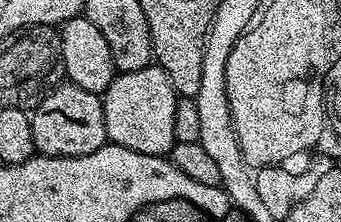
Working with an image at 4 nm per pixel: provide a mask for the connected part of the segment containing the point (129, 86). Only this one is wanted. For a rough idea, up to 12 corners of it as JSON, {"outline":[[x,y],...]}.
{"outline":[[159,67],[117,72],[106,141],[168,157],[178,99]]}

